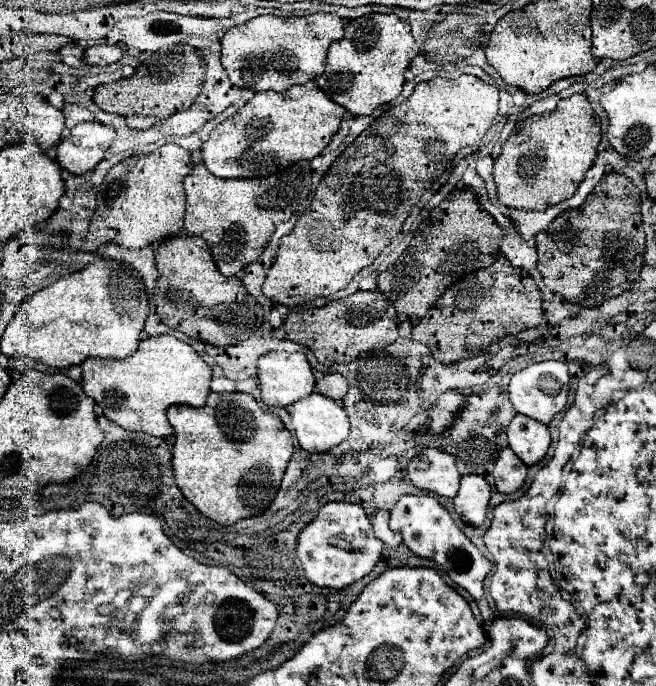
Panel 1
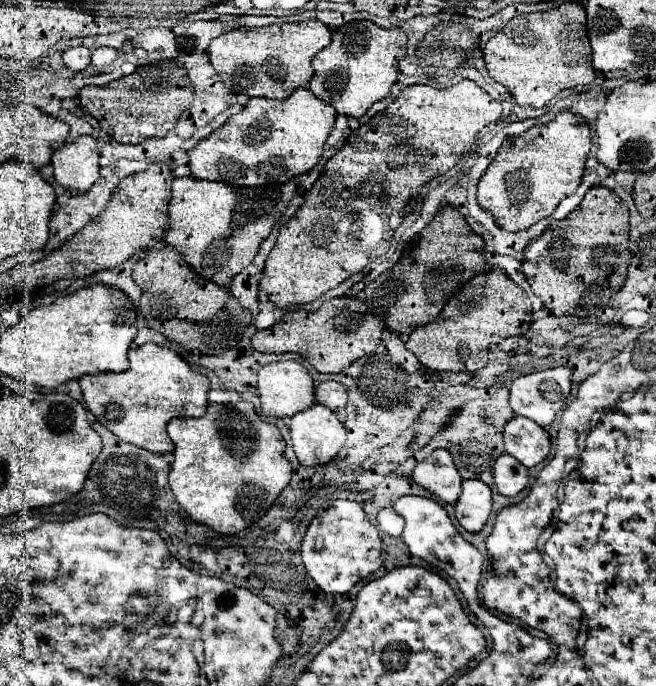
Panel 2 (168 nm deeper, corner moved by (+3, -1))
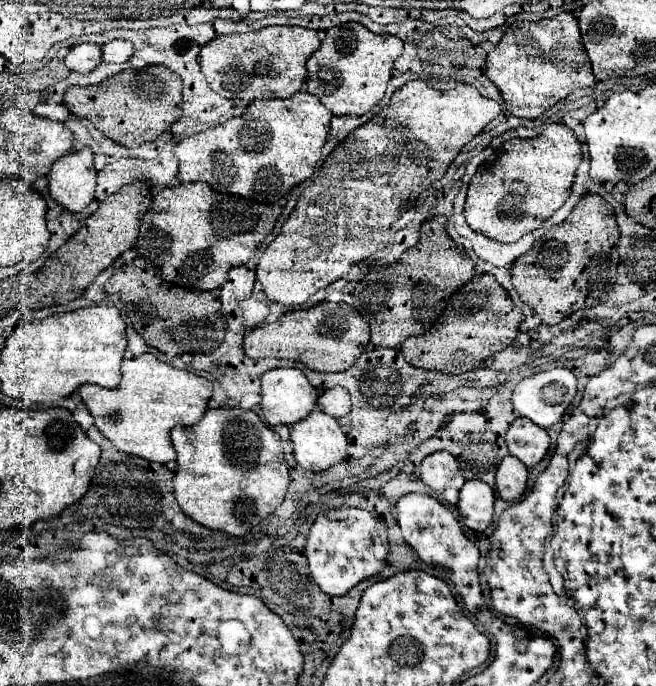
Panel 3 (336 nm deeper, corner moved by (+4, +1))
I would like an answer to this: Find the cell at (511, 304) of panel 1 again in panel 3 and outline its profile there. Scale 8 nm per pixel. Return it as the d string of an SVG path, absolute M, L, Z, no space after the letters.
M478 276L474 280L474 288L468 288L468 292L466 292L466 286L464 286L464 288L460 288L460 294L456 294L454 298L448 300L448 306L446 306L444 314L440 316L438 324L434 324L424 336L412 336L412 338L404 340L400 352L404 354L408 364L412 364L416 368L438 370L438 372L446 372L446 374L462 374L462 372L486 366L484 364L486 360L490 360L496 352L508 348L514 342L516 334L520 332L518 326L520 326L522 318L524 318L522 310L512 304L512 300L508 298L508 294L502 286L498 286L490 276Z

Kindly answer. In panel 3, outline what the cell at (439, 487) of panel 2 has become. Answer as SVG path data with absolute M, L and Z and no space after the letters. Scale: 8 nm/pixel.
M438 450L430 456L426 456L422 462L420 478L426 486L430 486L438 494L442 494L448 504L452 504L452 506L458 504L458 492L464 484L464 476L458 468L456 458L450 452Z

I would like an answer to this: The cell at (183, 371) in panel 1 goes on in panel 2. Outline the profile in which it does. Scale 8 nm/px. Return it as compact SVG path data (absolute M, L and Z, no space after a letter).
M143 344L133 350L129 350L129 370L125 372L101 372L101 374L85 374L79 378L81 390L83 390L83 400L89 412L95 414L97 422L101 422L105 428L109 428L113 434L117 434L121 440L131 442L135 446L141 446L149 452L163 454L163 452L173 452L173 442L167 434L167 422L175 416L193 416L199 418L207 410L207 392L209 392L209 378L203 376L201 372L193 370L179 352L173 348L165 348L159 344Z

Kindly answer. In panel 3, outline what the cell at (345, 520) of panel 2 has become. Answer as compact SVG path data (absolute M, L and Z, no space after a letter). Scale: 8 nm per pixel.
M336 508L328 514L320 514L312 524L306 542L310 574L320 590L328 596L344 596L358 582L380 574L386 564L386 532L386 524L382 524L368 510L362 508Z

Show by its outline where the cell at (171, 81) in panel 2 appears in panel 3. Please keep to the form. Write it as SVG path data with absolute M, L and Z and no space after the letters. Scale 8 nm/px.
M146 66L142 70L124 70L94 86L72 86L64 94L64 106L78 118L90 120L110 140L136 148L156 140L182 114L182 80L164 66Z

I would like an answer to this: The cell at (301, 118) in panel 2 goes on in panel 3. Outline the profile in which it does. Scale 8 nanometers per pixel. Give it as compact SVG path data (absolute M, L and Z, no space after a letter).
M308 92L286 100L254 100L242 116L176 144L180 182L206 182L212 190L262 204L280 202L294 186L314 174L326 142L332 112Z

